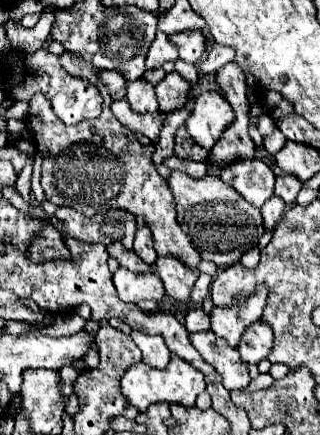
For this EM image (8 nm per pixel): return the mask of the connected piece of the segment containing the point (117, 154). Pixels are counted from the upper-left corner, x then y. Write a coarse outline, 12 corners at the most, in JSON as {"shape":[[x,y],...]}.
{"shape":[[35,94],[43,190],[83,216],[143,216],[155,252],[199,252],[141,146],[111,114],[65,126]]}

